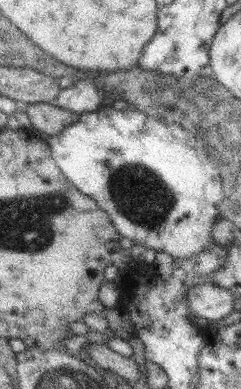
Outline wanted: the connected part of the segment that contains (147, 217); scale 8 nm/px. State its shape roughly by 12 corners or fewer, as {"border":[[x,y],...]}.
{"border":[[103,106],[49,136],[120,237],[187,260],[224,187],[177,123]]}

